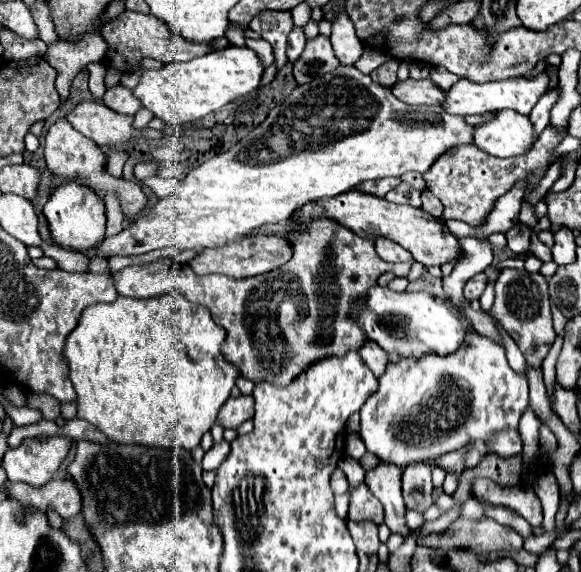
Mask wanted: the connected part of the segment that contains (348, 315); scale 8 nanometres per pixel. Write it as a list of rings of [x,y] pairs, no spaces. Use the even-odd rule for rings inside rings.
[[[316,218],[308,224],[298,220],[288,220],[292,232],[286,236],[292,248],[292,260],[288,260],[278,270],[250,276],[250,278],[228,278],[222,274],[198,276],[186,264],[174,264],[170,258],[160,262],[152,262],[146,266],[130,266],[122,272],[112,274],[116,292],[128,298],[156,298],[164,292],[180,292],[186,300],[194,304],[202,304],[212,312],[216,324],[226,330],[226,340],[220,348],[222,356],[234,364],[240,374],[254,384],[268,382],[272,386],[286,386],[294,378],[298,378],[308,366],[316,364],[322,358],[330,356],[344,356],[350,350],[360,350],[368,336],[358,326],[358,310],[360,300],[368,296],[368,288],[376,286],[378,276],[384,272],[394,272],[397,277],[405,277],[410,272],[412,262],[390,263],[384,262],[376,250],[372,238],[362,238],[354,234],[350,228],[330,220],[330,218]]]

